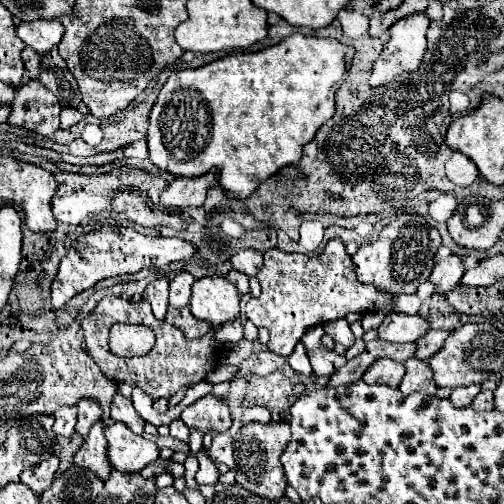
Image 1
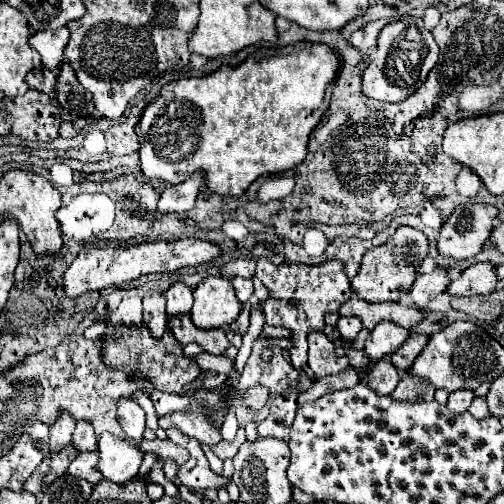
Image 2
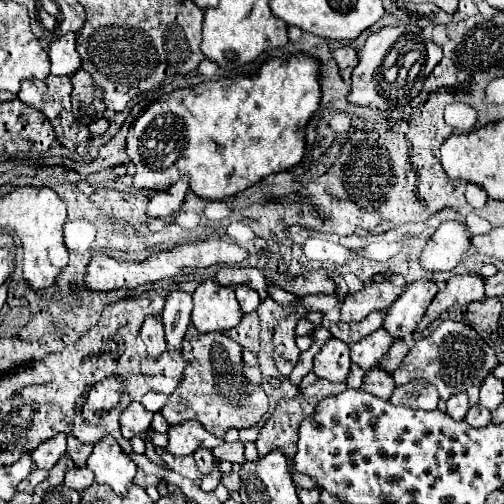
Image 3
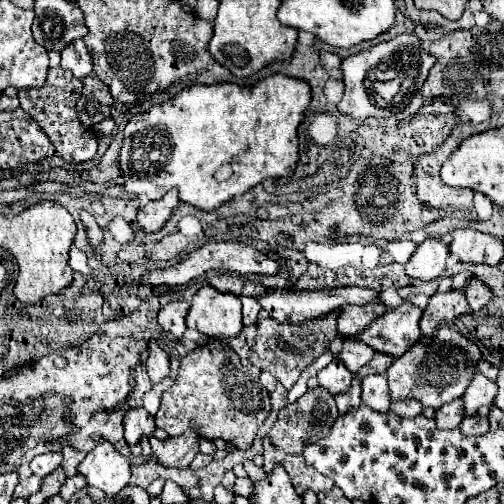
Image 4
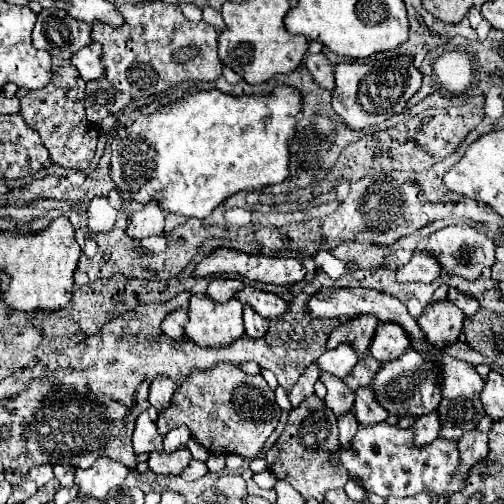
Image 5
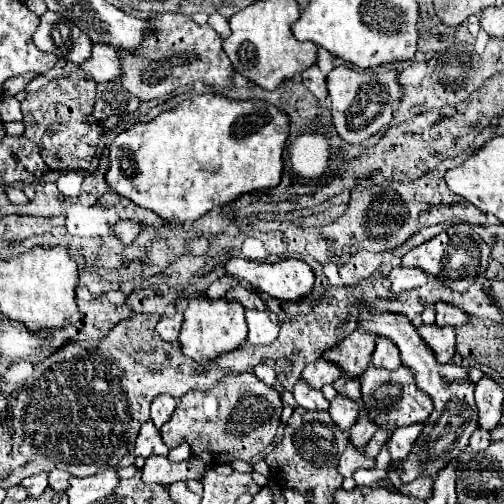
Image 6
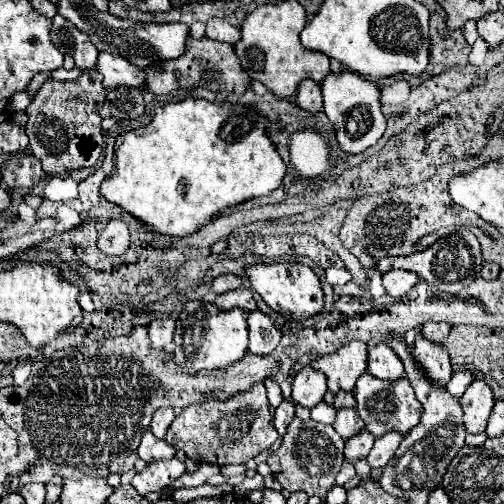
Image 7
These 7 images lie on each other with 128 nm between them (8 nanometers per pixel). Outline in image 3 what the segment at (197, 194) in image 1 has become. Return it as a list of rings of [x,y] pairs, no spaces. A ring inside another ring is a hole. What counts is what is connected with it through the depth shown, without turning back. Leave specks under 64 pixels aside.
[[[182,176],[172,188],[152,194],[146,214],[152,218],[166,218],[166,216],[178,212],[186,200],[188,190],[190,190],[190,180],[188,180],[188,176]]]

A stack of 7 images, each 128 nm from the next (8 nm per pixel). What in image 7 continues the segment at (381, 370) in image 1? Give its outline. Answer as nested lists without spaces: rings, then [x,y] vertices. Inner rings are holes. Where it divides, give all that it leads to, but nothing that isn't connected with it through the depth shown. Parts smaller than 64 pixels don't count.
[[[358,432],[356,436],[352,436],[352,440],[346,442],[344,446],[344,456],[346,460],[350,462],[356,462],[358,458],[364,458],[368,456],[368,452],[372,450],[372,444],[374,444],[374,438],[370,432]]]

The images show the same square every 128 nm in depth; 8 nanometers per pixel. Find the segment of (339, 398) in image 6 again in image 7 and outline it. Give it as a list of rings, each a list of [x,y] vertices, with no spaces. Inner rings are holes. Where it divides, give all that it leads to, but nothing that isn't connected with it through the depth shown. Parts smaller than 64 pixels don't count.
[[[340,408],[336,414],[336,422],[334,422],[334,430],[348,440],[350,436],[358,434],[364,428],[364,422],[360,420],[356,408]]]

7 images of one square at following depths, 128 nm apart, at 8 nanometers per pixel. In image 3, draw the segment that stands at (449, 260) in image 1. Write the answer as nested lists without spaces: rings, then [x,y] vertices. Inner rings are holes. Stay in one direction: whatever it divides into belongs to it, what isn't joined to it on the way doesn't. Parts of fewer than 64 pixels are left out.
[[[418,280],[408,284],[404,294],[388,308],[384,328],[396,338],[412,334],[416,324],[424,316],[428,304],[434,300],[436,292],[438,284],[432,280]]]

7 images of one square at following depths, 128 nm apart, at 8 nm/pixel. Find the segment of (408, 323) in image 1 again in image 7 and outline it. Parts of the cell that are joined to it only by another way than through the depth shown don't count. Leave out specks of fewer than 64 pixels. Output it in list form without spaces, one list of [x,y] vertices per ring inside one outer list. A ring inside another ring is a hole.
[[[304,366],[294,378],[292,400],[306,406],[306,408],[316,406],[324,398],[326,390],[328,390],[326,380],[328,378],[320,370],[314,370],[312,366]]]

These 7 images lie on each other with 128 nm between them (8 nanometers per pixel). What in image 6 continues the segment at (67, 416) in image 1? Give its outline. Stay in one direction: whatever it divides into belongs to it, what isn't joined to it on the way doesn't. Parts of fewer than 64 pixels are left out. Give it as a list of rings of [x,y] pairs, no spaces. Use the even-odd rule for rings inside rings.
[[[40,472],[40,474],[34,474],[34,476],[24,478],[22,480],[22,486],[28,490],[28,494],[32,498],[40,496],[46,490],[46,486],[48,486],[48,472]]]

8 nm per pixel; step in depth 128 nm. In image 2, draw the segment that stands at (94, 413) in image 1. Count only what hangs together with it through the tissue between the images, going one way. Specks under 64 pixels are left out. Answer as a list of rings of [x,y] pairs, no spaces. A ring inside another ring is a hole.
[[[78,420],[76,422],[76,430],[72,436],[72,446],[76,446],[76,450],[84,452],[84,450],[96,450],[96,434],[92,428],[90,420]]]

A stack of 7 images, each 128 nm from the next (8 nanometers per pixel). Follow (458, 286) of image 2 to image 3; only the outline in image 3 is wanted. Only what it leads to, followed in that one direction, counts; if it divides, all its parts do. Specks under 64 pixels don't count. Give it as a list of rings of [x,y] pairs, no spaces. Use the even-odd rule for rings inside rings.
[[[470,272],[470,274],[462,274],[462,276],[452,276],[446,286],[436,294],[436,298],[432,300],[432,304],[428,306],[426,314],[422,316],[420,324],[416,326],[416,332],[422,332],[424,328],[428,328],[440,314],[444,314],[446,310],[450,310],[456,300],[458,304],[468,304],[474,300],[484,300],[484,278]],[[372,312],[372,316],[366,316],[362,321],[356,323],[332,322],[326,317],[322,318],[322,326],[329,330],[333,337],[338,338],[348,345],[356,343],[370,332],[378,330],[384,322],[384,312]]]

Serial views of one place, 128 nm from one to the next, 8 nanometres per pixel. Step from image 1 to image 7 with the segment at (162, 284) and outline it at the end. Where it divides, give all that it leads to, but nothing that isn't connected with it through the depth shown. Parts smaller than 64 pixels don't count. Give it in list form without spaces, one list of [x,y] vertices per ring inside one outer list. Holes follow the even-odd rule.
[[[168,406],[158,408],[158,410],[154,412],[154,416],[152,416],[152,424],[150,424],[152,434],[158,436],[158,438],[164,438],[164,434],[166,434],[168,426],[172,424],[172,420],[174,420],[174,408],[168,408]]]

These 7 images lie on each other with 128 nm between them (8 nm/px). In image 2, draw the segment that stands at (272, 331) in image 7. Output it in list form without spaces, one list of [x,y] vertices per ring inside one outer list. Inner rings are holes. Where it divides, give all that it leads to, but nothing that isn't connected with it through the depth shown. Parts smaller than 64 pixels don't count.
[[[236,278],[236,280],[232,280],[232,284],[234,284],[234,290],[236,290],[238,300],[240,300],[242,304],[244,304],[244,302],[248,302],[248,300],[250,300],[250,296],[252,296],[252,280]]]

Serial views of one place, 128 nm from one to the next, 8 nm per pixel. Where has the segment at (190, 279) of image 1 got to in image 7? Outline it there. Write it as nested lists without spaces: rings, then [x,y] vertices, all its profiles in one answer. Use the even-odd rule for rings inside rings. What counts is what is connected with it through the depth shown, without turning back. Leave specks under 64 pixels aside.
[[[174,318],[152,320],[152,322],[150,322],[150,340],[152,340],[152,348],[164,350],[166,346],[170,346],[170,344],[172,344],[174,330],[176,330],[176,320],[174,320]]]

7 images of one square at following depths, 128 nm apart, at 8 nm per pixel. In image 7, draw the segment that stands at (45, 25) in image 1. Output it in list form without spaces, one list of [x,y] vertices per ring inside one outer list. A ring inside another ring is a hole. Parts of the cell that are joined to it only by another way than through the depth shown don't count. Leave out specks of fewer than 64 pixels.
[[[100,52],[96,70],[102,74],[104,88],[114,88],[114,86],[130,86],[130,88],[140,88],[144,84],[144,70],[132,66],[128,60],[122,56],[110,54],[110,52]]]

